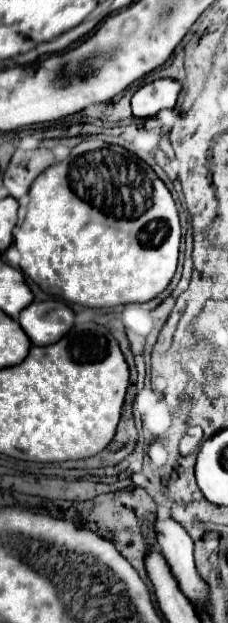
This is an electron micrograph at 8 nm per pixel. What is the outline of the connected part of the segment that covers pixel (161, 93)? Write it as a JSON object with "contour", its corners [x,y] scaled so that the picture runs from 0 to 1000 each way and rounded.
{"contour":[[[693,127],[614,140],[579,156],[588,188],[667,188],[711,175],[754,175],[789,149],[789,133],[754,127]]]}

